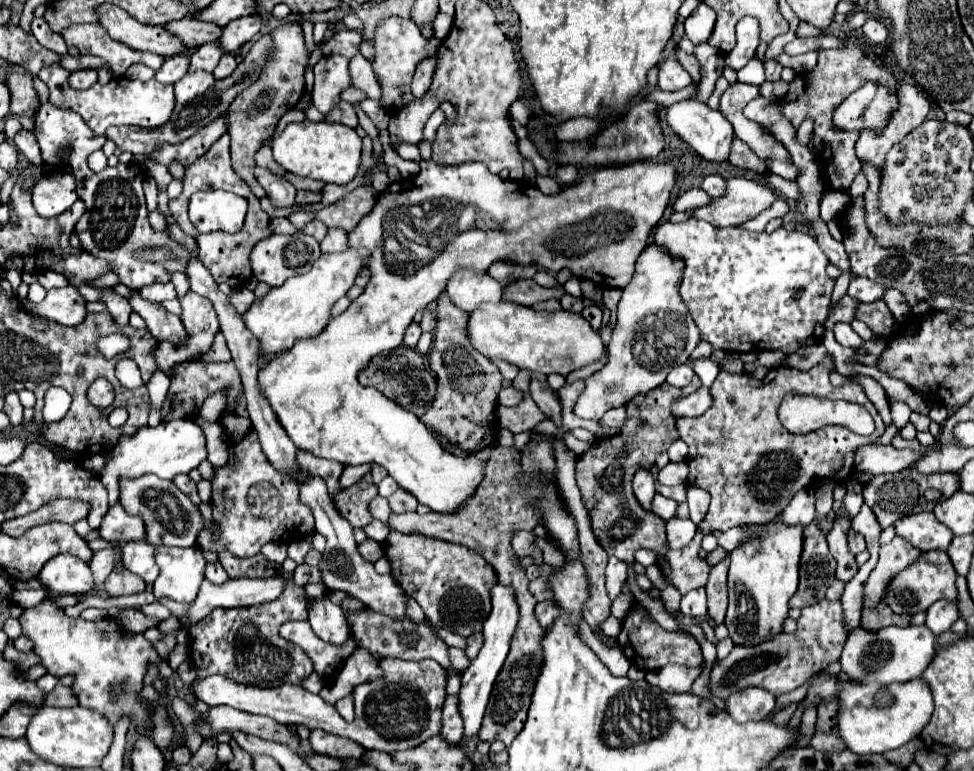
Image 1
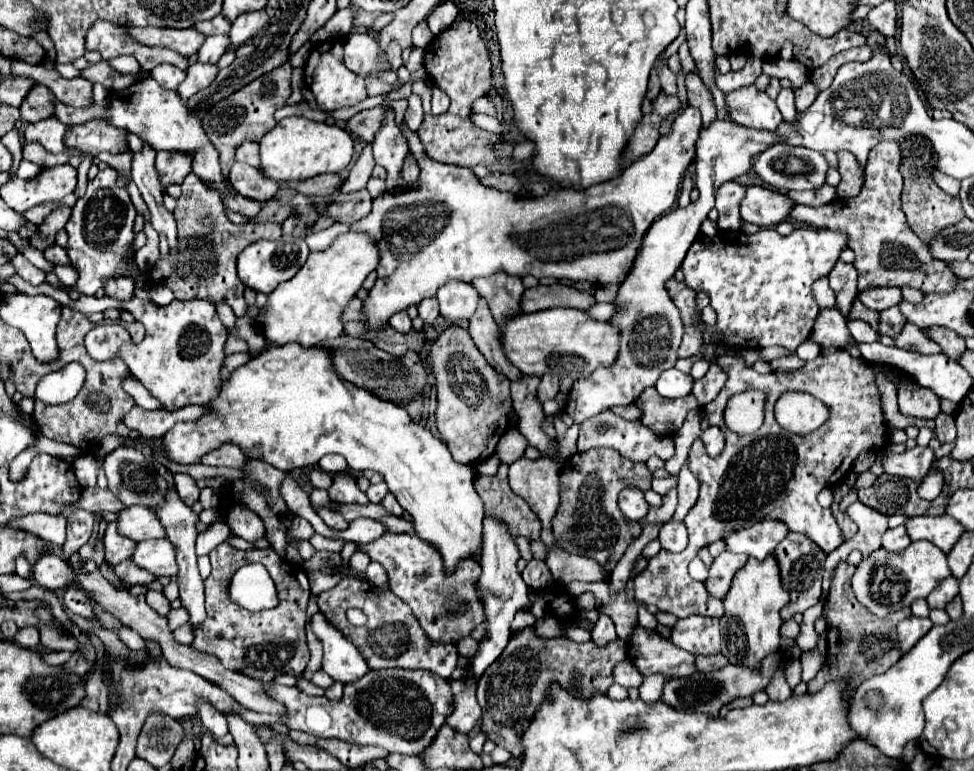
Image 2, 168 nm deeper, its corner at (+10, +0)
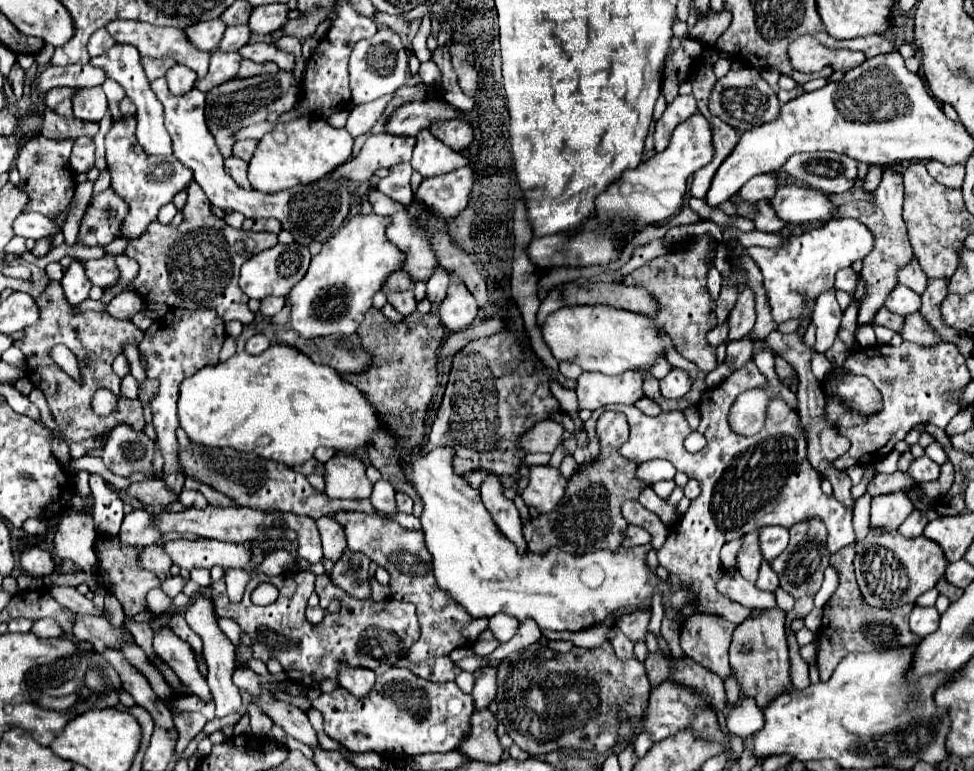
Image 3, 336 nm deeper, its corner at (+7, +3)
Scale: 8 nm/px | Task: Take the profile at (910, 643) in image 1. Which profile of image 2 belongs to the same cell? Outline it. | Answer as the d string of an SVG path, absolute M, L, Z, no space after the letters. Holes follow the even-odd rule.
M908 617L904 619L900 625L898 625L898 647L900 647L900 653L906 655L914 643L924 637L924 633L932 627L932 621L928 617L920 619L920 617Z

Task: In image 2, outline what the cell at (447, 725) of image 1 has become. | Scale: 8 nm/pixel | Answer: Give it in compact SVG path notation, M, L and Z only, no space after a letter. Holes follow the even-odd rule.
M466 670L462 678L450 683L450 687L454 710L446 723L462 733L470 733L470 729L480 719L480 707L476 705L476 683L472 683L472 672Z

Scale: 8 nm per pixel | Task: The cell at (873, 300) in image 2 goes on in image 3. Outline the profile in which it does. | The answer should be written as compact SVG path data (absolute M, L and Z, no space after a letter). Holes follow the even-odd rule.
M899 284L899 286L889 294L885 306L887 306L891 312L901 314L901 316L905 316L905 314L915 314L915 312L919 312L919 308L921 308L921 296L915 294L913 290L909 290L907 286L901 286L901 284Z

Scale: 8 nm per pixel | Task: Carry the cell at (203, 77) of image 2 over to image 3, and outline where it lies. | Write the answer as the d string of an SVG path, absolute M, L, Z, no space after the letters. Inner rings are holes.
M213 50L211 52L211 64L209 64L209 74L201 80L195 82L195 88L201 90L201 92L209 92L211 88L227 82L227 80L233 80L237 76L237 70L239 70L239 64L241 64L241 54L239 52L233 52L233 54L225 54L225 52L219 52L219 50Z

